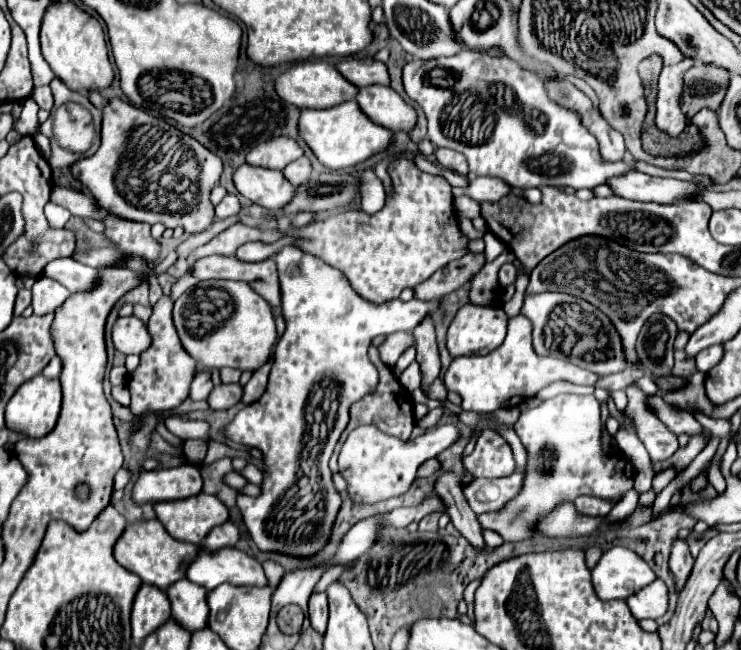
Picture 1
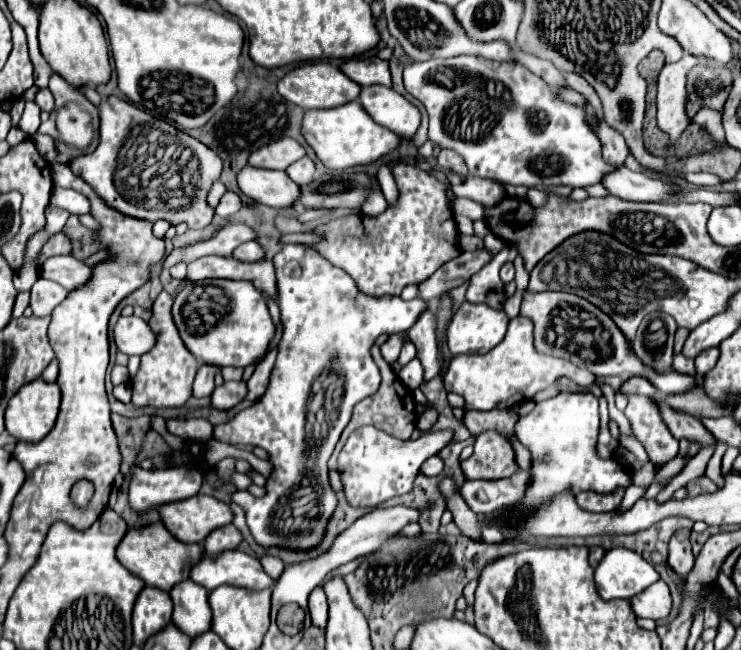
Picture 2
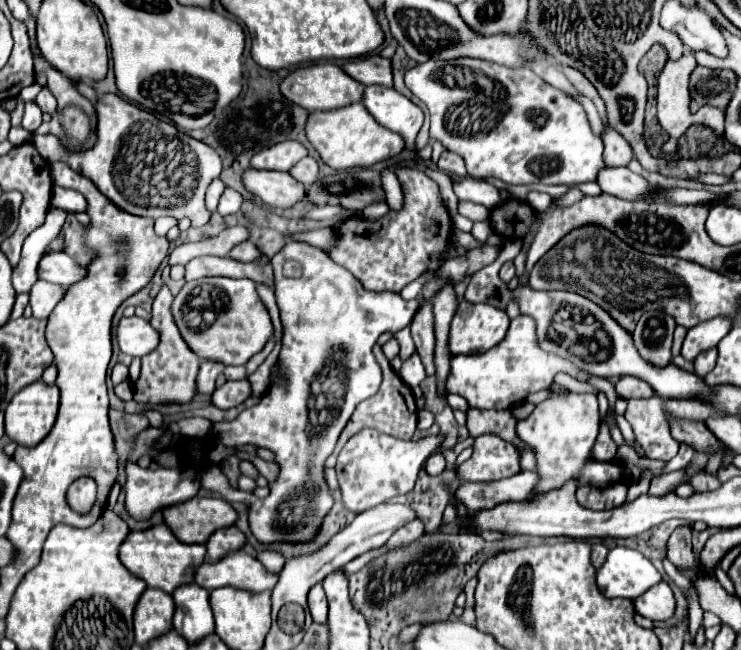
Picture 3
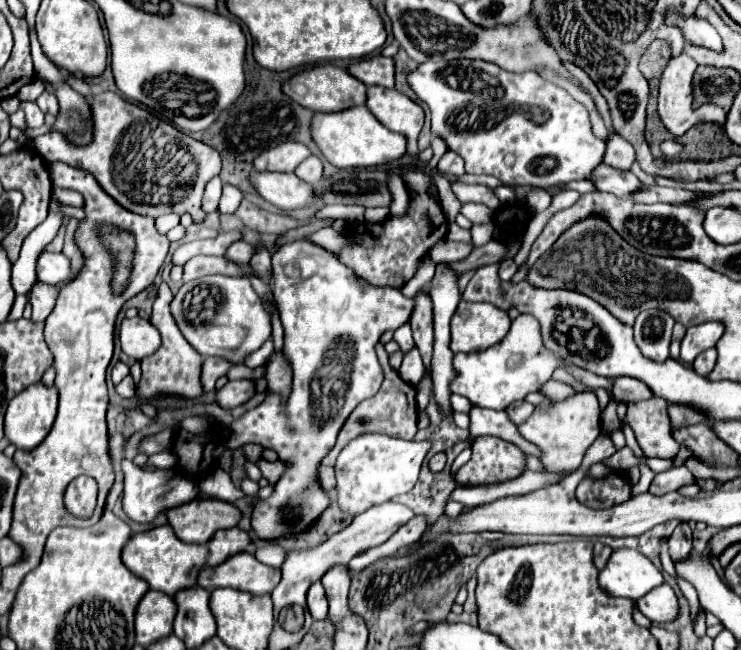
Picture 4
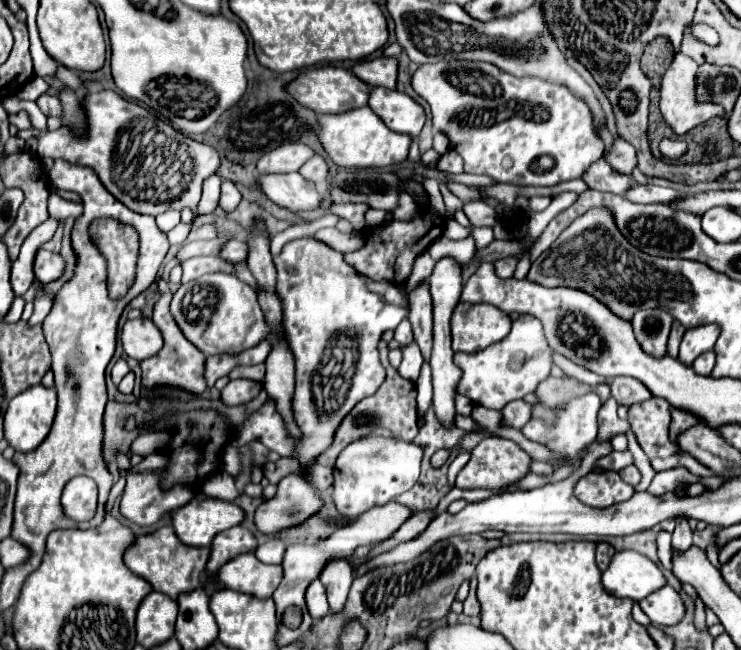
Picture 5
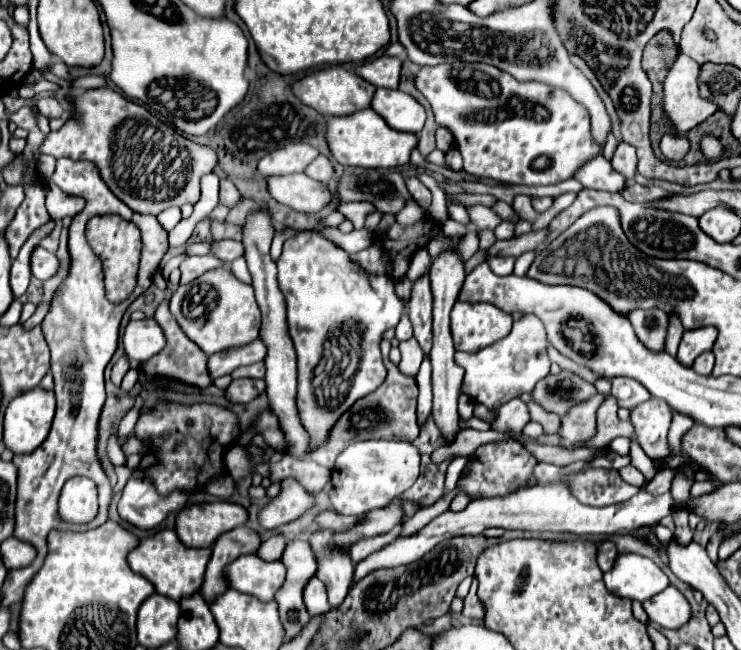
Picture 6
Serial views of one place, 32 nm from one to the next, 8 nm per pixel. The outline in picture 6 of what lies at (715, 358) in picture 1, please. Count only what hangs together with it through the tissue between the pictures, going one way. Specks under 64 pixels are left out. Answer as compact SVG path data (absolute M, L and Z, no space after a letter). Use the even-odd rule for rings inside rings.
M712 352L700 354L700 356L694 360L694 364L692 364L694 372L700 372L700 374L704 374L704 376L712 374L712 366L714 366L714 354L712 354Z

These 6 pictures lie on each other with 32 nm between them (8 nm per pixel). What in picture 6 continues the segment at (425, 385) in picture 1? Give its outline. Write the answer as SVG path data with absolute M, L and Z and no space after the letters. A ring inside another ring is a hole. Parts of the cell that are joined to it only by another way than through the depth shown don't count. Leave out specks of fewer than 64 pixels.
M422 276L414 286L408 302L408 316L414 326L414 338L424 354L432 348L432 292L428 288L428 276Z

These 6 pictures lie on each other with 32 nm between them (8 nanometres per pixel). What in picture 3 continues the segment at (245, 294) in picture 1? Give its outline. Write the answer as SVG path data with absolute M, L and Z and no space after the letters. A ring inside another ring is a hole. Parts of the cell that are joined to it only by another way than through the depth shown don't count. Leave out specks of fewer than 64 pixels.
M206 277L205 283L220 288L228 296L226 308L216 314L216 320L208 328L204 328L204 330L188 328L186 322L184 322L184 316L182 316L182 304L186 302L186 290L192 290L192 284L186 284L186 288L182 288L182 292L174 298L174 304L172 304L172 314L174 314L176 326L178 326L184 342L190 346L190 350L194 354L198 354L200 360L214 360L214 362L220 362L224 366L244 366L272 338L274 328L272 328L272 322L270 322L270 314L268 314L264 302L260 300L252 280Z

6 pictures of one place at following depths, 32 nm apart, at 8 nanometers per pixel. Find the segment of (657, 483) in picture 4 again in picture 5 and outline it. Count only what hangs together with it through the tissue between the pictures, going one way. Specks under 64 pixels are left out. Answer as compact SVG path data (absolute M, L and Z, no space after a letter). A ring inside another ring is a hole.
M677 467L656 473L647 491L655 496L662 496L668 491L673 491L677 484L693 484L699 482L701 477L691 477L685 467Z

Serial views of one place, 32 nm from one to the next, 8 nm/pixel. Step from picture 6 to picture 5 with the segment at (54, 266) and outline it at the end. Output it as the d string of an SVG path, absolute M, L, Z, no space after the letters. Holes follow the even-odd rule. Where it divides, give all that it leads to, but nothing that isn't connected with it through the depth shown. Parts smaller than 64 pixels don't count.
M40 250L36 254L34 272L36 272L36 278L42 284L58 280L64 274L64 270L66 270L66 260L60 254L54 254L54 252L48 252L48 250Z

